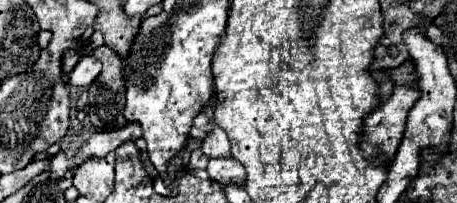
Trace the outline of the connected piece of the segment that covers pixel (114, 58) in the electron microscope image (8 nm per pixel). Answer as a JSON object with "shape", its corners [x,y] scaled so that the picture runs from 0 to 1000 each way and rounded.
{"shape":[[[217,227],[204,246],[204,276],[221,296],[225,345],[212,394],[195,424],[195,512],[190,562],[204,621],[221,640],[252,640],[274,621],[274,424],[265,384],[265,286],[239,227]]]}

